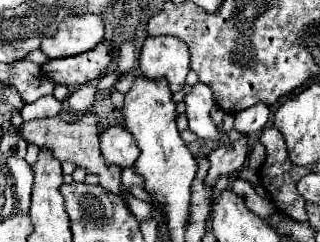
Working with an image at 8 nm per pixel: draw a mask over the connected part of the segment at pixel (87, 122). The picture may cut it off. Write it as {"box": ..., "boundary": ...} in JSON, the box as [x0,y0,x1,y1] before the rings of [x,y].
{"box":[18,113,124,195],"boundary":[[[86,113],[78,123],[66,123],[60,117],[50,117],[50,119],[32,119],[26,121],[18,133],[24,137],[26,143],[36,143],[38,147],[48,147],[54,157],[58,157],[60,161],[70,161],[78,167],[84,167],[86,173],[94,173],[100,179],[100,185],[114,193],[114,195],[122,195],[124,187],[122,187],[122,169],[116,165],[106,165],[106,161],[100,155],[100,131],[98,131],[98,119],[92,113]]]}

